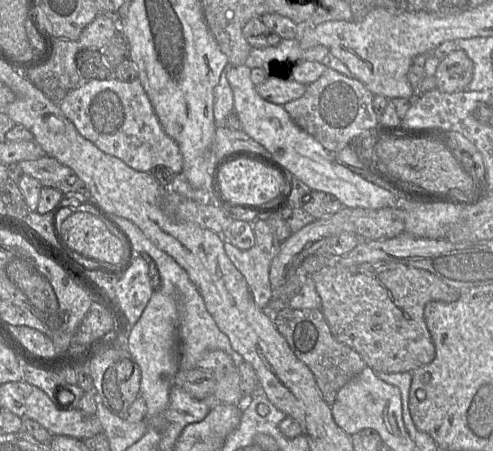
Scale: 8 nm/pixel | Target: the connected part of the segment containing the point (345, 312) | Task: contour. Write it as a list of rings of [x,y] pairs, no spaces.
[[[375,261],[354,265],[328,262],[310,276],[321,299],[321,311],[333,337],[354,349],[373,371],[413,372],[429,364],[436,354],[431,333],[424,319],[424,307],[431,301],[455,302],[460,290],[445,284],[429,271],[396,261]]]

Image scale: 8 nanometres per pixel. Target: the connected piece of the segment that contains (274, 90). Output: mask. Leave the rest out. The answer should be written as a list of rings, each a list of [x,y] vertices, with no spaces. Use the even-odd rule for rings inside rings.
[[[281,67],[281,72],[269,76],[263,83],[256,85],[255,89],[266,101],[283,106],[303,96],[307,86],[291,78],[288,79],[289,75],[289,71]]]

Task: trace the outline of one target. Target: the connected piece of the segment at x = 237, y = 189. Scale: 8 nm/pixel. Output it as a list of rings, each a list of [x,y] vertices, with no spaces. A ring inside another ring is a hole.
[[[249,159],[225,162],[220,168],[219,182],[227,199],[250,204],[274,199],[281,187],[276,170]]]

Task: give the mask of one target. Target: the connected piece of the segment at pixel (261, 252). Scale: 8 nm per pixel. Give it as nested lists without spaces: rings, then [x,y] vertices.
[[[265,218],[256,219],[252,227],[255,243],[250,249],[241,250],[228,241],[224,241],[223,246],[228,258],[245,278],[256,305],[266,309],[273,297],[269,268],[281,242]]]

